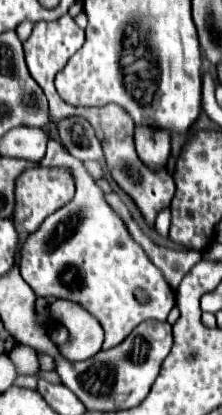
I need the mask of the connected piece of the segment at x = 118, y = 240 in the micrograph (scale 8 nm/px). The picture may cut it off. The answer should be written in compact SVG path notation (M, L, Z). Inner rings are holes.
M50 139L46 155L38 165L40 167L66 167L72 173L76 193L68 205L64 205L60 211L56 211L56 215L50 215L48 219L44 219L44 223L38 227L38 231L28 235L26 243L20 249L20 273L22 273L22 279L32 287L36 297L70 299L70 301L82 303L92 315L96 315L96 319L100 321L100 325L106 333L102 349L110 349L110 347L116 347L118 343L122 343L132 333L132 329L146 319L166 321L170 309L176 303L174 291L164 281L160 269L156 269L150 263L150 259L146 257L142 247L130 237L122 219L108 207L108 203L104 201L104 193L100 191L96 181L86 173L82 161L72 157L60 145L60 141ZM136 289L142 289L148 293L148 297L150 297L148 305L140 305L134 299Z

